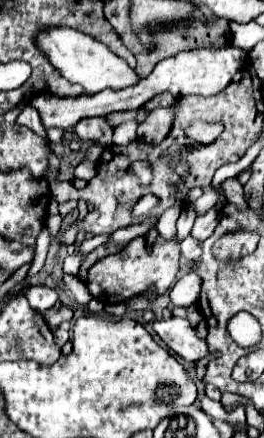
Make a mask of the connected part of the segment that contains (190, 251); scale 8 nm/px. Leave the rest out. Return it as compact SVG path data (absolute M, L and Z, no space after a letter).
M188 236L186 237L186 239L184 239L184 241L181 241L181 256L185 259L191 260L191 261L195 261L200 259L201 255L202 255L202 251L201 251L201 245L199 244L198 248L199 251L197 249L197 243L196 243L196 239L194 239L192 236Z

